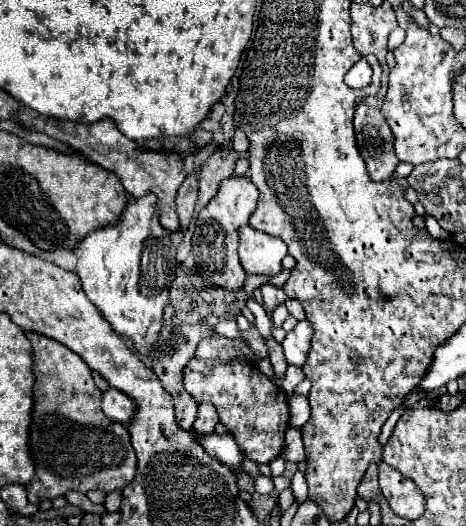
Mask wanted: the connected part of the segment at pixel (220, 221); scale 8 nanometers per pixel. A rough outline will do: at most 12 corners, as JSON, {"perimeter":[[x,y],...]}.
{"perimeter":[[232,176],[198,214],[196,266],[218,288],[238,290],[238,228],[258,188]]}

